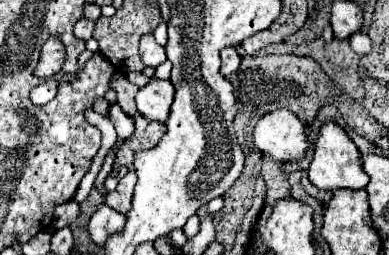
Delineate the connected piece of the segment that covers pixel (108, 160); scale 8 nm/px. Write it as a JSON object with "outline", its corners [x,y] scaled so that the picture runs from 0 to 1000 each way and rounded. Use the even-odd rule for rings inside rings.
{"outline":[[[314,557],[303,576],[296,576],[288,588],[283,588],[283,596],[278,600],[278,608],[270,620],[262,663],[244,706],[242,722],[249,733],[252,749],[260,757],[260,765],[265,765],[267,776],[272,773],[272,765],[278,757],[278,749],[272,745],[272,737],[267,729],[267,710],[275,698],[275,690],[280,686],[280,678],[285,675],[288,647],[293,643],[298,604],[301,604],[303,588],[308,584],[308,573],[316,561],[319,557]]]}

